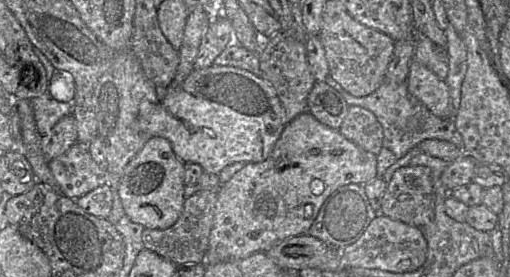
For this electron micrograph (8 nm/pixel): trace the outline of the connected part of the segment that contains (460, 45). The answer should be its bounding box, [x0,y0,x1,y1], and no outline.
[444,24,467,115]

